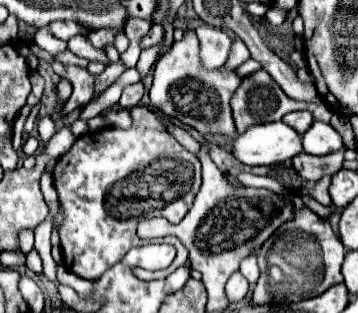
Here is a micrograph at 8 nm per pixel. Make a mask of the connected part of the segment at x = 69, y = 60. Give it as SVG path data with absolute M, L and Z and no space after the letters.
M66 51L66 53L62 53L62 55L58 55L56 57L56 61L60 61L62 65L78 65L78 67L88 67L88 59L82 59L82 57L78 57L78 55L74 55L72 51Z

